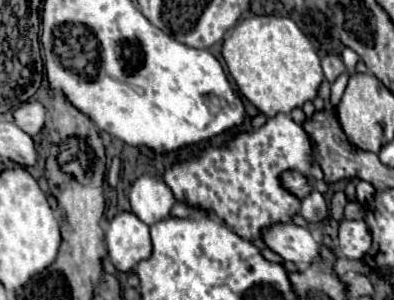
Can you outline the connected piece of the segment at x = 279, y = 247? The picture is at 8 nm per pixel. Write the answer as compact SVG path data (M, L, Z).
M278 223L262 231L262 239L272 251L298 265L310 265L320 253L310 231L296 223Z

